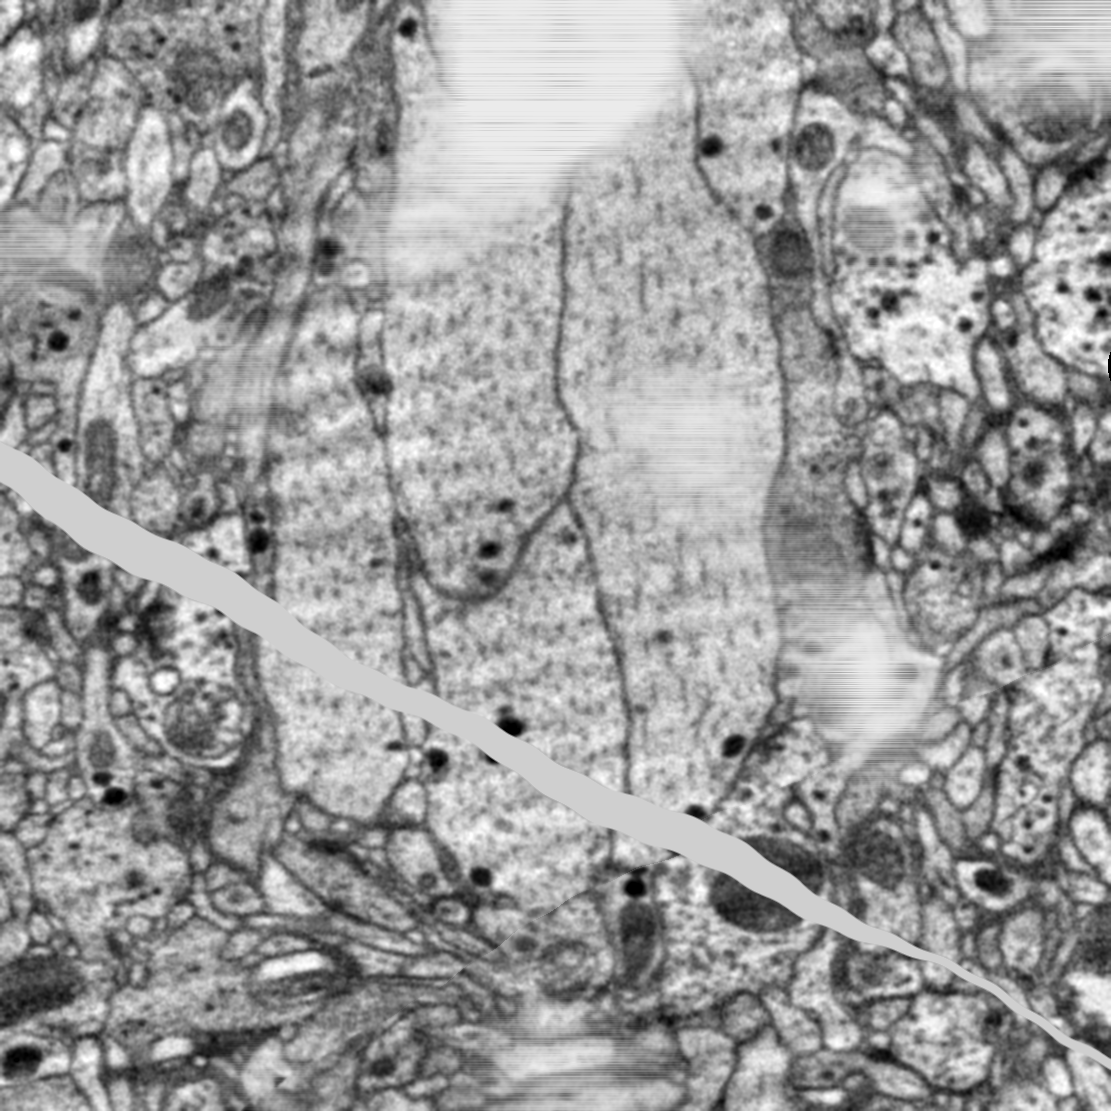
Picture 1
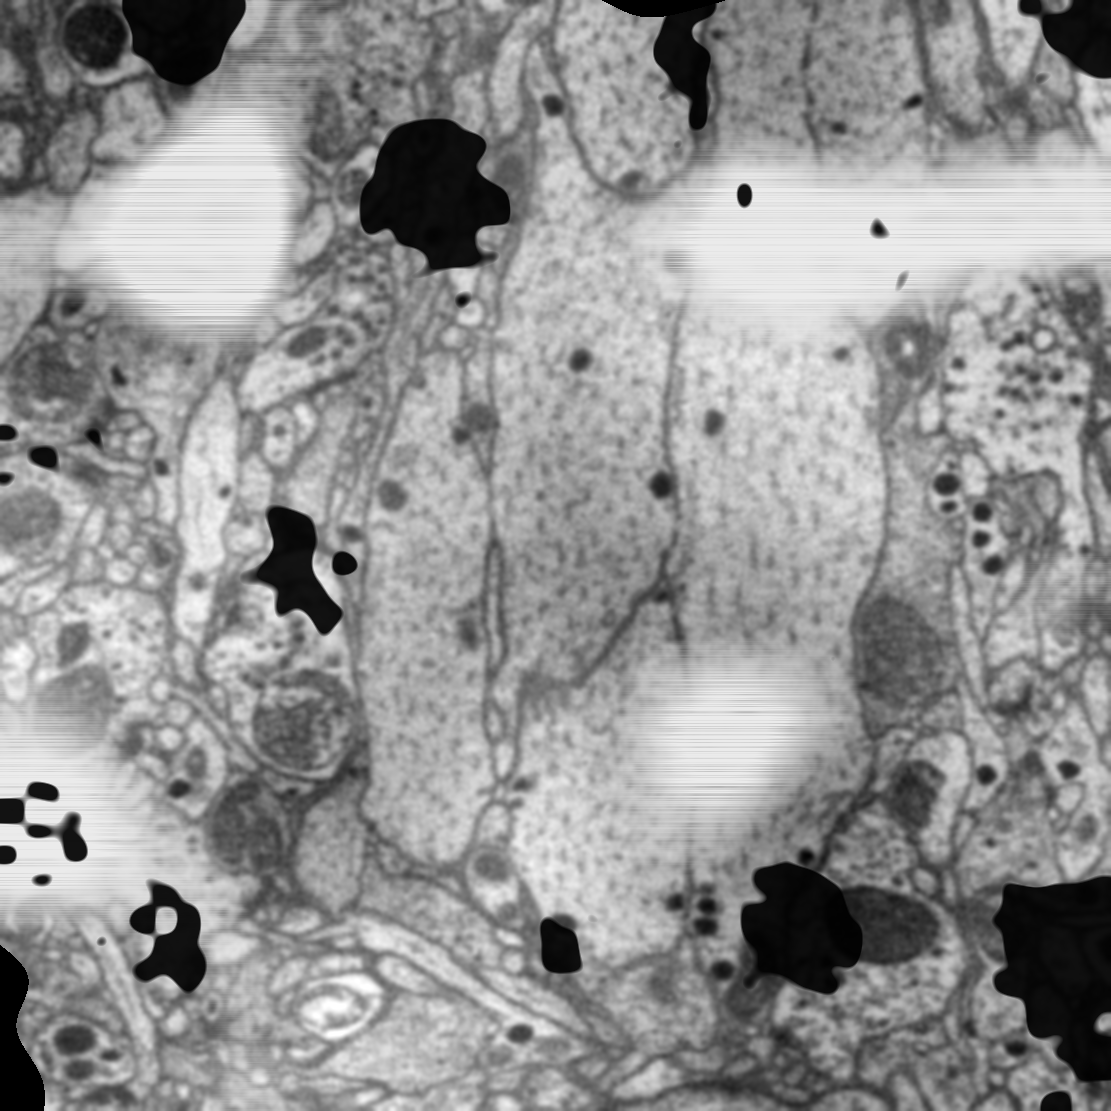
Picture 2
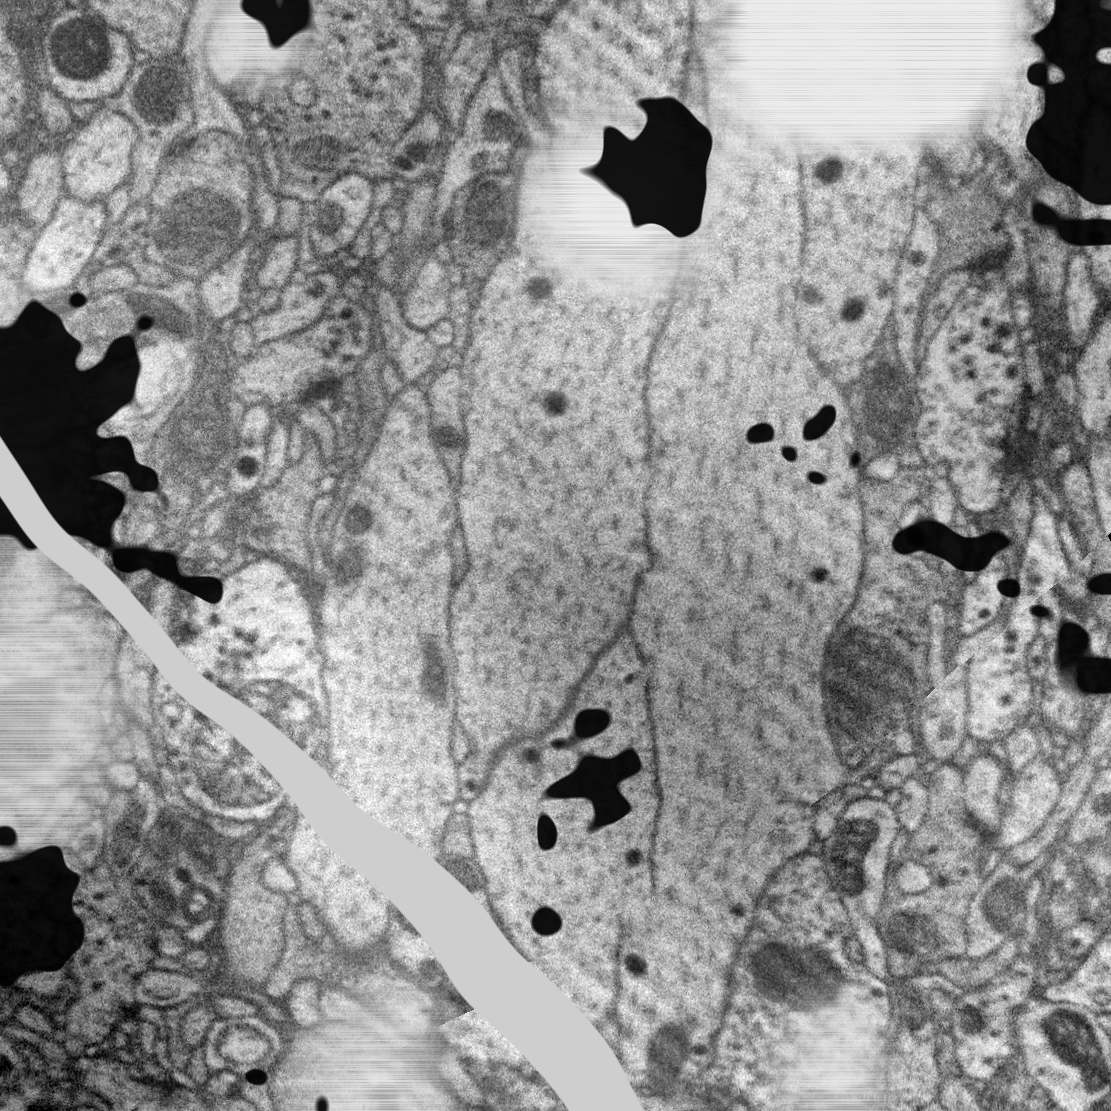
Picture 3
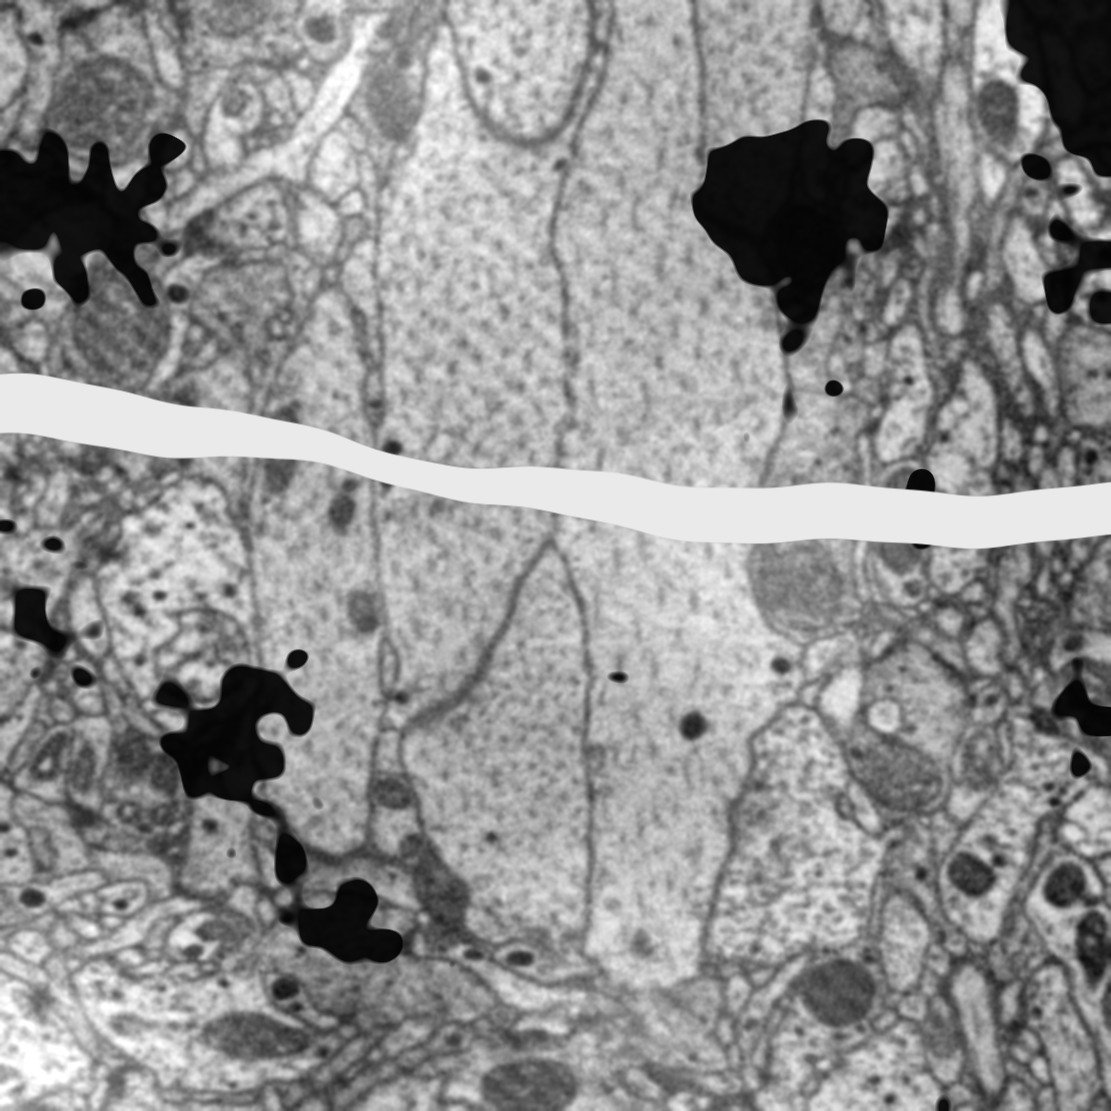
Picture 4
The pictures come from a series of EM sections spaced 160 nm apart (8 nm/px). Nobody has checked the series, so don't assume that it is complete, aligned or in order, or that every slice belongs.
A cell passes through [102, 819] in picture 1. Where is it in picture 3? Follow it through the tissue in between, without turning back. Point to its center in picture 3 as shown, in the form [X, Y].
[111, 939]

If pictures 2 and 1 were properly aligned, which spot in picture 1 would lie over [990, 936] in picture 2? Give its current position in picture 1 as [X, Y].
[883, 879]

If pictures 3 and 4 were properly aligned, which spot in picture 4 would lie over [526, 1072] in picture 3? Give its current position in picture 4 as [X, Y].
[550, 900]

